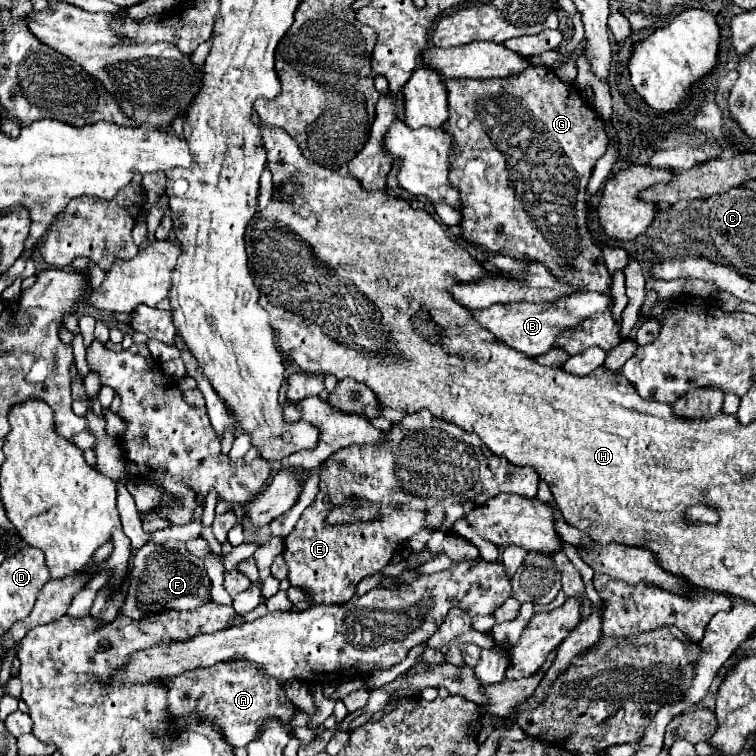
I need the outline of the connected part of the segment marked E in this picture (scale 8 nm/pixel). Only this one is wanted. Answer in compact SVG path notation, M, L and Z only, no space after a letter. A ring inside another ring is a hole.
M429 410L407 414L389 430L389 440L385 440L381 448L349 446L341 448L325 460L317 498L303 510L293 532L285 538L283 558L289 566L287 580L291 582L291 586L301 588L315 604L345 604L355 596L355 588L365 576L377 574L389 564L401 542L407 542L413 534L427 530L425 506L463 506L467 500L475 500L477 506L501 492L535 498L537 484L539 476L533 474L531 468L513 468L513 464L509 464L503 456L495 456L493 452L489 452L489 448L479 442L477 434L469 434L457 424L435 418ZM349 492L357 492L357 496L365 496L365 500L377 500L377 504L381 504L381 520L377 520L377 524L355 524L353 528L325 528L325 516L329 514L329 508L333 508L333 504L337 504L341 496L349 496Z

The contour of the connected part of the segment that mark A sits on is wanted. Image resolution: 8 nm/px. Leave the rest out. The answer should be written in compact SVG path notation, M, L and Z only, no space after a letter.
M249 660L219 662L209 668L187 670L163 680L167 688L167 714L175 726L189 726L189 718L195 714L199 720L211 722L223 736L223 740L241 748L261 736L261 728L267 720L277 720L289 728L299 708L285 696L283 686L273 680L265 668Z

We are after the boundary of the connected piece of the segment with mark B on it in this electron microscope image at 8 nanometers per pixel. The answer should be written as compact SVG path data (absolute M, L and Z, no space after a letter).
M575 292L565 298L553 300L549 304L531 304L531 302L493 304L489 308L471 312L471 316L505 346L519 350L525 356L539 356L551 350L553 340L557 340L557 332L561 332L561 328L575 328L585 318L605 312L605 308L611 308L611 304L613 304L611 296L597 296L597 292L587 292L587 294Z

